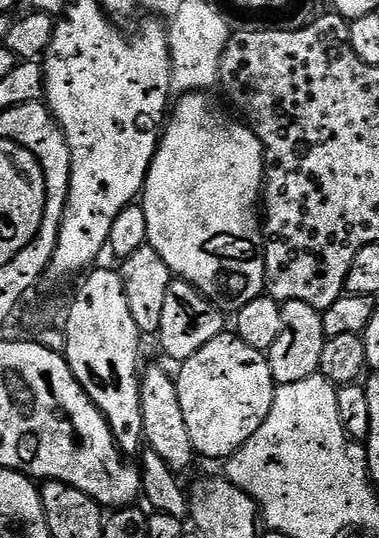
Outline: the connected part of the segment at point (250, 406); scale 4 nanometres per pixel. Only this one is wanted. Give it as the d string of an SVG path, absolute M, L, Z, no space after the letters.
M225 333L214 337L194 353L185 363L179 364L175 372L176 388L178 389L178 405L182 405L182 417L186 420L186 429L190 432L190 441L194 445L197 456L208 459L227 461L254 433L258 433L258 425L266 421L270 413L270 405L274 405L274 393L277 382L270 373L268 356L258 349L250 349L246 341L242 341L235 333Z

